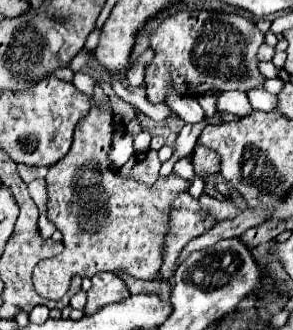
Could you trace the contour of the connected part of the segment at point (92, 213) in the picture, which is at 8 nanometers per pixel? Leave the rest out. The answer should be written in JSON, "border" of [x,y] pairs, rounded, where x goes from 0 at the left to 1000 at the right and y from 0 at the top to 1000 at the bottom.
{"border":[[[317,318],[304,348],[270,367],[235,464],[174,500],[160,524],[167,664],[215,706],[215,767],[140,791],[113,821],[119,882],[147,900],[208,906],[242,839],[317,839],[345,821],[420,821],[468,845],[543,845],[556,803],[563,718],[577,706],[584,609],[645,573],[652,548],[584,524],[543,536],[529,561],[495,561],[461,536],[420,536],[379,506],[365,464],[386,421],[386,330],[372,318]]]}

